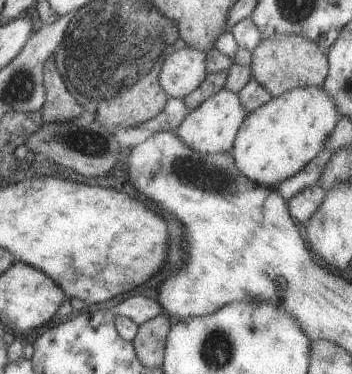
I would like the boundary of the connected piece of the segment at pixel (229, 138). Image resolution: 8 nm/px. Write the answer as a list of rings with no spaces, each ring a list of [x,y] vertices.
[[[225,88],[224,91],[210,97],[201,107],[194,110],[176,133],[188,147],[205,155],[233,153],[240,134],[240,127],[243,126],[249,114],[243,107],[240,95]]]

